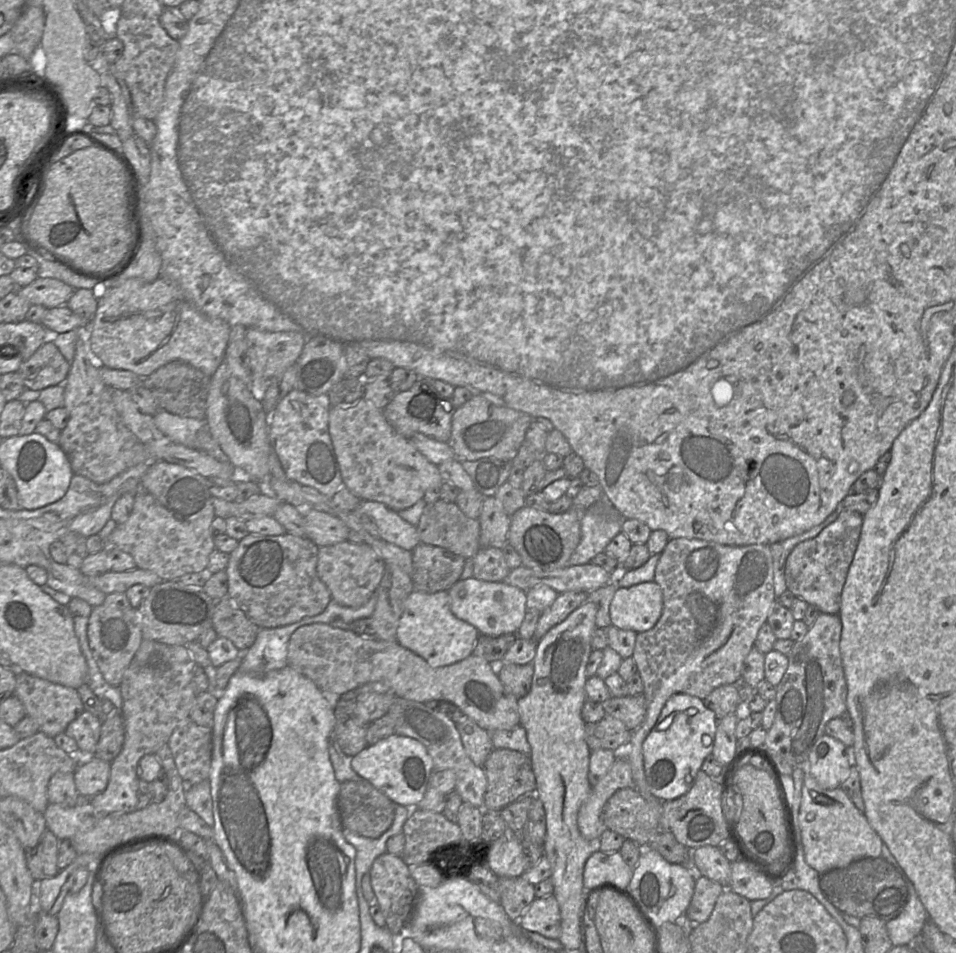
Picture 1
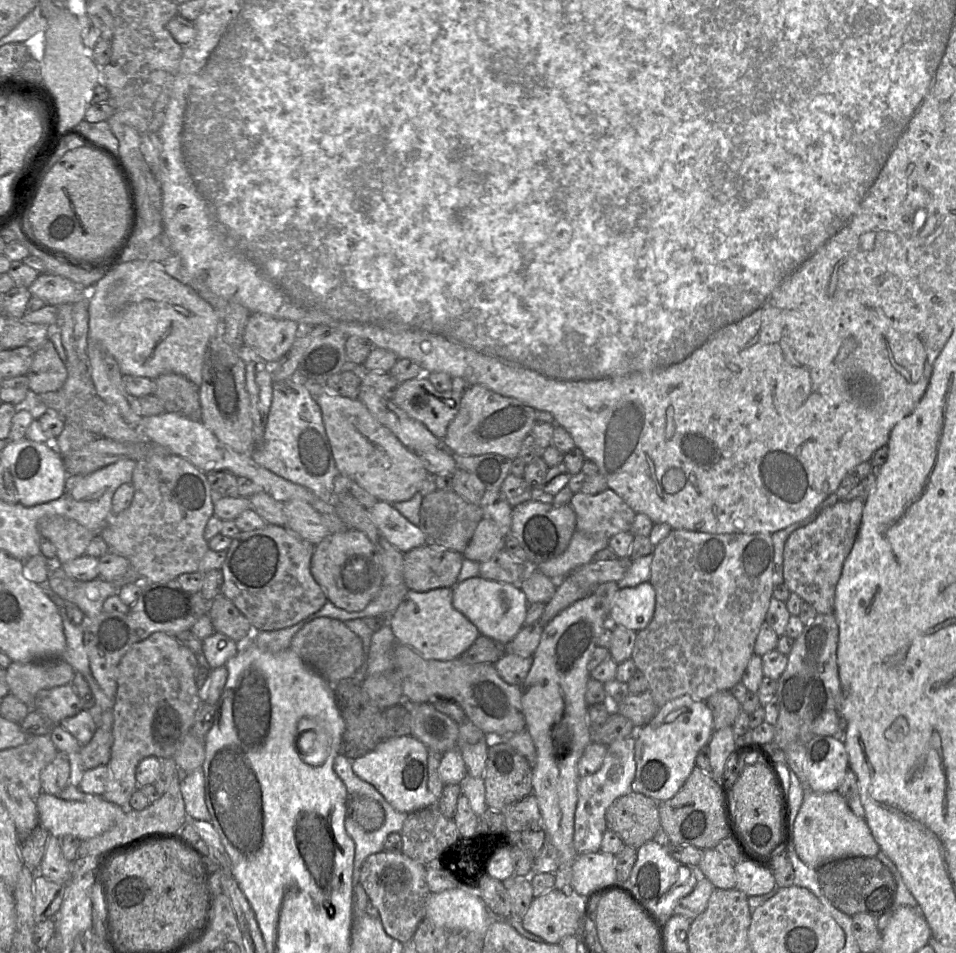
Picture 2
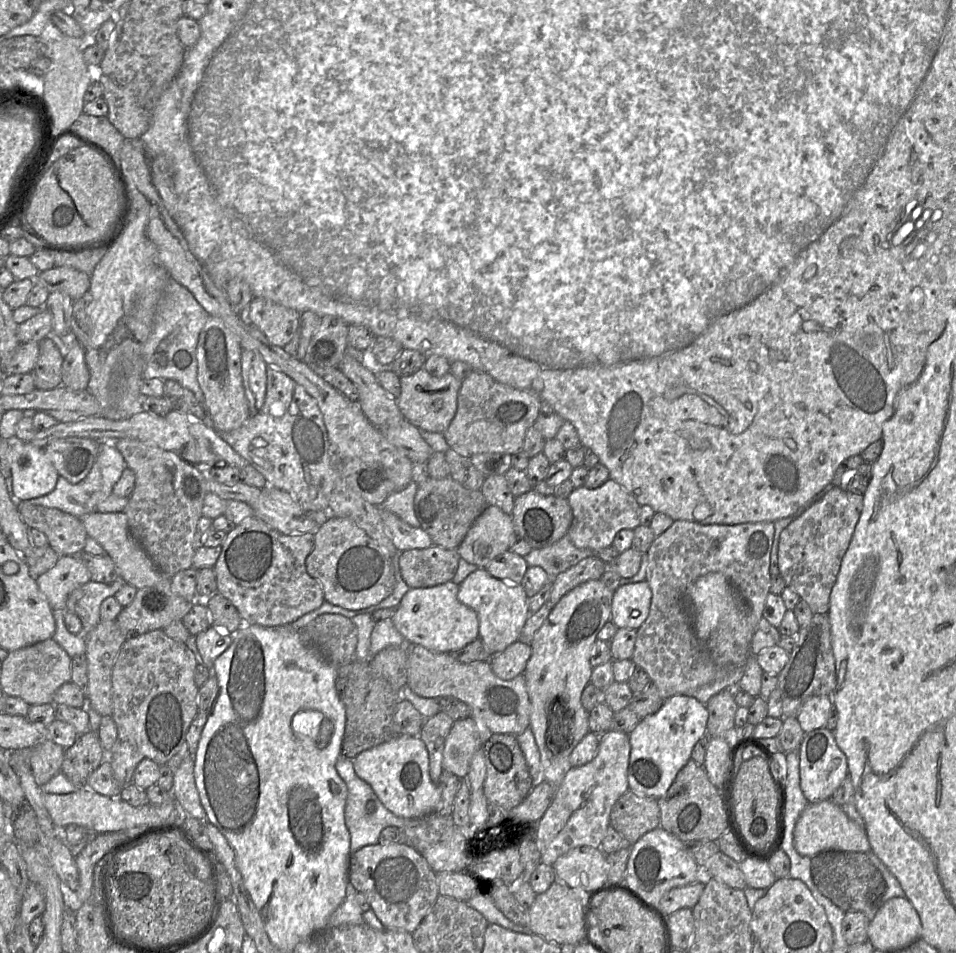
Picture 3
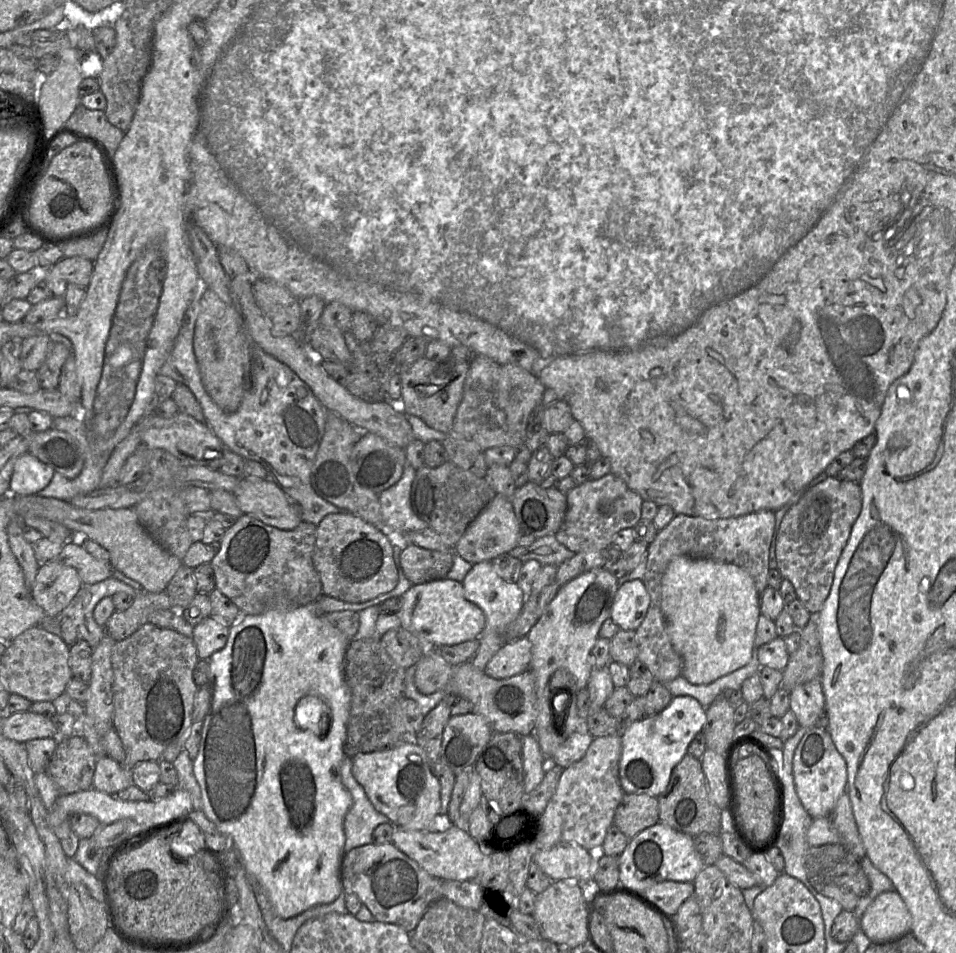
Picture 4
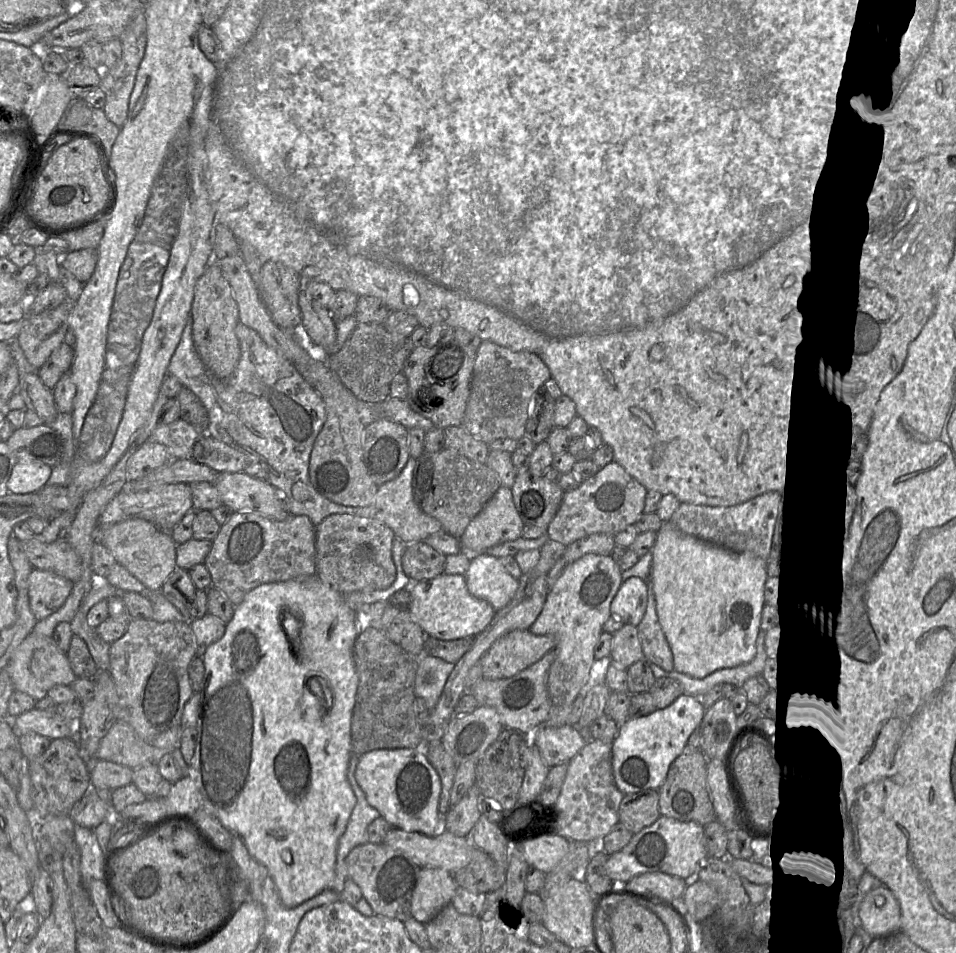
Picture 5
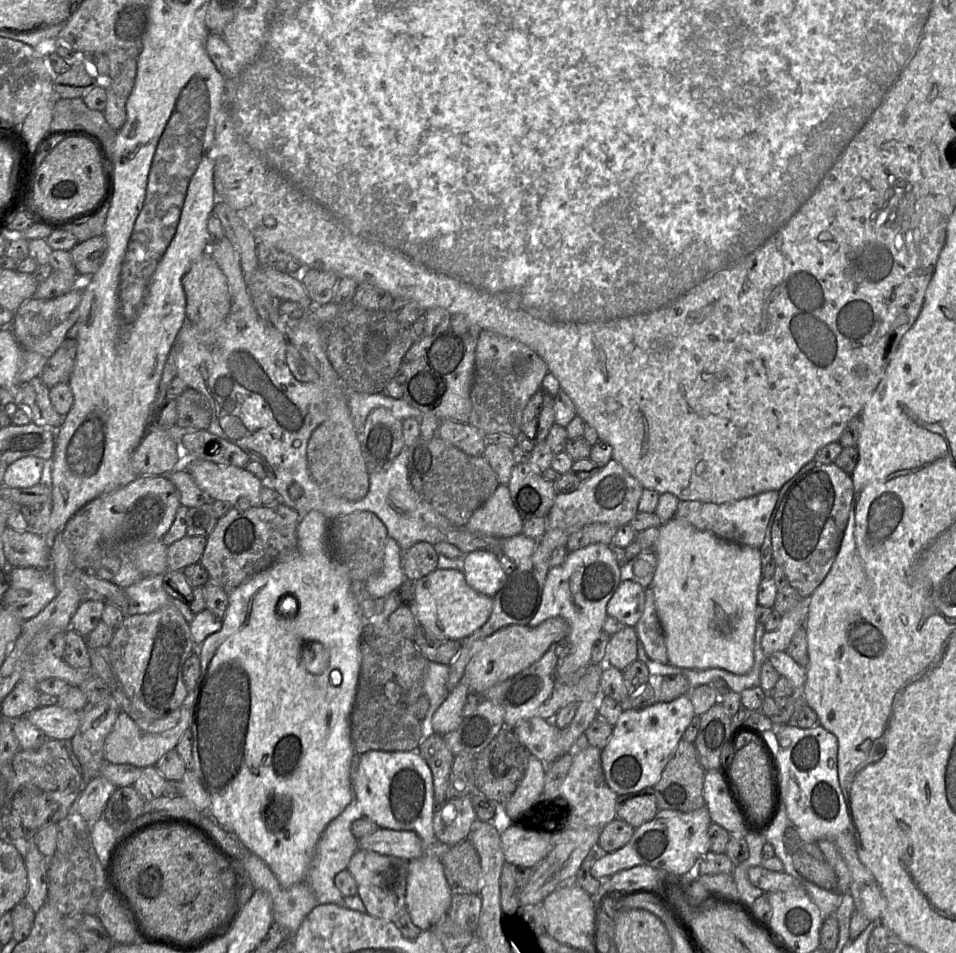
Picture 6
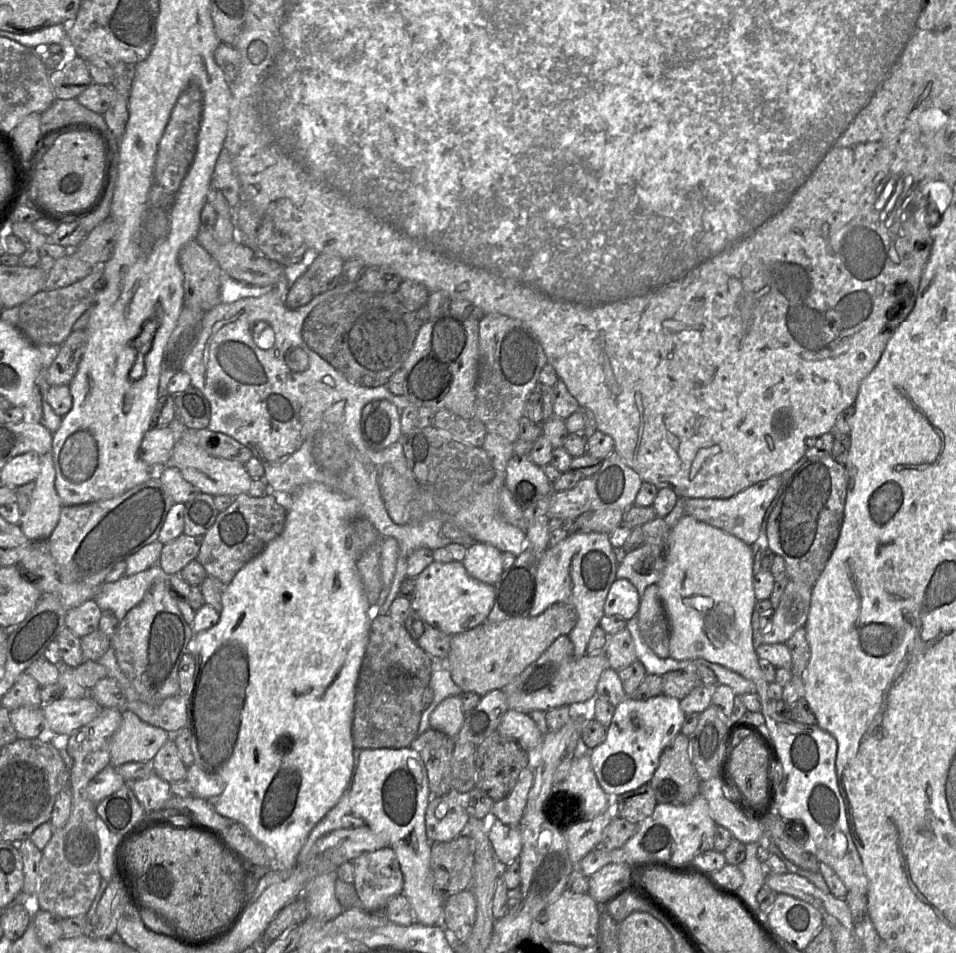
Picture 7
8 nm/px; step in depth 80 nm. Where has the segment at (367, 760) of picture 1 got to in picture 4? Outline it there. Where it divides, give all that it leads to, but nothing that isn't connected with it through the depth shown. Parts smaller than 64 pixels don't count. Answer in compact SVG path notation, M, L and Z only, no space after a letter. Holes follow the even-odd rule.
M417 742L358 754L352 759L352 771L355 779L364 788L375 809L385 815L396 829L440 831L453 825L449 822L448 815L439 815L441 806L440 782L434 775L424 750Z

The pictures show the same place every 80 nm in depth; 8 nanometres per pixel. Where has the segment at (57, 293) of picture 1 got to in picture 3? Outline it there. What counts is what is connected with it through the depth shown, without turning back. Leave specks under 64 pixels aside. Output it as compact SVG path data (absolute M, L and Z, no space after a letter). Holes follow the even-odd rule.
M53 267L45 272L39 272L35 284L42 285L49 293L64 292L74 301L83 298L89 291L91 275L71 267Z

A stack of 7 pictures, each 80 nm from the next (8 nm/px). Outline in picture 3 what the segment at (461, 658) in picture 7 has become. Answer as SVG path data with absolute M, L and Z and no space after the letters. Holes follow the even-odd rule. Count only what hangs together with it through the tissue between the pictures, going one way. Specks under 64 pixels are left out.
M516 641L489 660L493 673L502 680L512 680L522 675L531 657L531 644Z

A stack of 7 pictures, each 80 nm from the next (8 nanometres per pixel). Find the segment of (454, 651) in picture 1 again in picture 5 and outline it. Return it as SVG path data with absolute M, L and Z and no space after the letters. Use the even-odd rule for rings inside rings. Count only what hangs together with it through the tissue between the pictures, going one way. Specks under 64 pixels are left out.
M443 573L430 580L413 582L409 612L427 636L441 640L474 638L492 621L495 610L485 600L473 596L464 575Z

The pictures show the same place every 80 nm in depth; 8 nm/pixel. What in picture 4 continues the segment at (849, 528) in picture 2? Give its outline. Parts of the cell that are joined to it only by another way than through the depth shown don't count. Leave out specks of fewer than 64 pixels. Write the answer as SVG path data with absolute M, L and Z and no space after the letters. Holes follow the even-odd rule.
M827 477L808 487L790 505L776 544L778 569L794 586L797 598L811 614L819 614L827 599L839 557L861 511L859 484Z

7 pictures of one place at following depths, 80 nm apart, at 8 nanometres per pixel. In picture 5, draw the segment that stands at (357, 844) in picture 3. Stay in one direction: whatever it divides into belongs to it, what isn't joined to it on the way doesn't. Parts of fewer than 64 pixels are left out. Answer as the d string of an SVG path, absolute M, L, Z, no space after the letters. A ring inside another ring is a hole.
M353 754L350 757L347 770L348 782L356 797L356 804L351 812L345 832L338 842L335 879L333 887L330 888L338 893L343 891L344 882L348 878L346 868L348 854L355 847L368 842L367 828L373 820L380 817L379 812L368 803L365 793L355 780L355 771L359 757L357 754Z

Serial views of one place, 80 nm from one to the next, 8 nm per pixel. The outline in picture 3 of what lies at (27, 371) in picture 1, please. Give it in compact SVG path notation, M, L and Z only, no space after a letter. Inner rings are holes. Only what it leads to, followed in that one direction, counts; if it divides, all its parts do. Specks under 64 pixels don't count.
M50 338L39 342L39 357L30 372L38 390L52 390L62 385L62 364L64 357Z

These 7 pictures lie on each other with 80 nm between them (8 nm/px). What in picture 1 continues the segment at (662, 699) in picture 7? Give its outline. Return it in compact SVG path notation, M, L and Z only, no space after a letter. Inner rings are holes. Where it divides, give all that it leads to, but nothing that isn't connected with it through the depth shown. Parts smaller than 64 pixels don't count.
M685 693L672 695L643 742L643 763L651 793L661 802L677 799L692 787L705 758L712 753L718 720L703 700Z

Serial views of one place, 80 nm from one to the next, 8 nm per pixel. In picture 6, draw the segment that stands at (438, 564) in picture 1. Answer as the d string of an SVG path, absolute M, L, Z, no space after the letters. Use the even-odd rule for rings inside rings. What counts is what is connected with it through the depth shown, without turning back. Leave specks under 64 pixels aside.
M418 542L402 554L402 567L406 578L417 581L437 569L439 554L432 544Z

